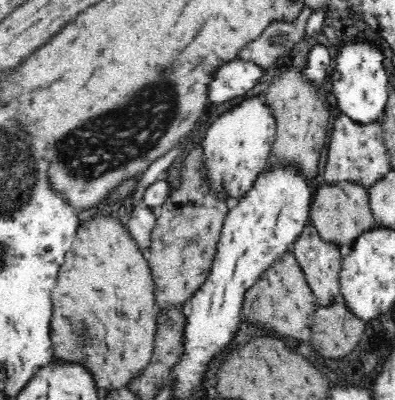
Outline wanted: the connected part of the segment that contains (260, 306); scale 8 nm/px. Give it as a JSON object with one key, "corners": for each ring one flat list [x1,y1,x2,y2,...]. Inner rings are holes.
{"corners":[[291,247,279,259,274,260,247,289,243,297,242,318,264,325,263,329,270,333,293,337,305,346,310,343,311,315,317,306,316,296]]}

